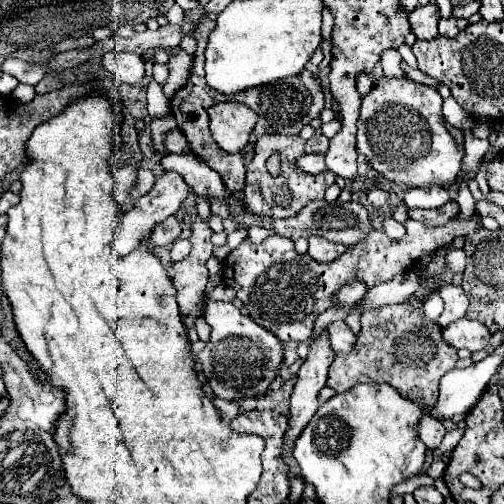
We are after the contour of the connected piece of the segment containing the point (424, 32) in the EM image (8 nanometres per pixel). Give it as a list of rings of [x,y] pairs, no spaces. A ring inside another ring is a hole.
[[[425,5],[425,7],[415,7],[409,13],[409,23],[411,31],[417,35],[417,39],[435,39],[437,33],[437,23],[439,23],[439,7],[437,5]]]

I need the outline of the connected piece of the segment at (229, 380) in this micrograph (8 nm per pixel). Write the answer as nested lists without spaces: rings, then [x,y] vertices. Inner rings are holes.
[[[207,299],[203,315],[211,325],[211,339],[197,355],[197,363],[213,395],[219,399],[237,401],[243,397],[259,397],[267,393],[271,383],[277,379],[279,367],[283,363],[281,341],[271,331],[257,325],[245,311],[237,309],[233,303]]]

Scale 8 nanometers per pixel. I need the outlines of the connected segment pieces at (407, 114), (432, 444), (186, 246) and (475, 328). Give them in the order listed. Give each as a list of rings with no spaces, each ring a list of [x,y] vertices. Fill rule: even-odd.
[[[379,79],[371,93],[363,97],[361,101],[361,113],[357,119],[357,151],[361,151],[367,159],[367,163],[381,173],[385,179],[395,181],[405,187],[425,187],[425,185],[439,185],[439,187],[451,187],[461,171],[463,163],[463,151],[457,149],[453,137],[443,125],[443,113],[441,113],[443,99],[441,95],[427,85],[407,81],[407,79]]]
[[[423,417],[419,421],[419,437],[423,439],[423,443],[429,447],[429,449],[437,449],[441,445],[441,439],[443,435],[447,433],[447,429],[443,427],[443,423],[439,419],[433,419],[433,417]]]
[[[177,239],[173,243],[173,249],[171,249],[171,261],[179,261],[179,259],[185,259],[191,251],[191,241],[189,239]]]
[[[459,319],[455,323],[451,323],[449,327],[443,329],[443,337],[447,339],[447,343],[451,343],[455,349],[467,349],[467,351],[481,351],[481,349],[489,349],[489,339],[491,333],[489,329],[479,323],[479,321],[471,321],[471,319]]]

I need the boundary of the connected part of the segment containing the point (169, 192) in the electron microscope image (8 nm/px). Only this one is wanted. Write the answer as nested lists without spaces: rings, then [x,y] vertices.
[[[173,171],[163,173],[163,175],[155,181],[153,189],[151,189],[147,195],[143,195],[141,199],[137,199],[135,207],[133,207],[127,215],[121,217],[121,221],[119,221],[119,231],[117,231],[115,241],[113,241],[113,253],[119,255],[119,257],[125,257],[125,255],[129,255],[131,251],[135,251],[135,249],[143,243],[143,239],[147,239],[147,237],[151,235],[151,231],[153,231],[159,223],[163,223],[167,217],[171,217],[171,215],[177,213],[181,201],[187,197],[187,193],[189,193],[189,187],[187,187],[187,183],[183,181],[183,177],[181,177],[179,173],[173,173]]]

